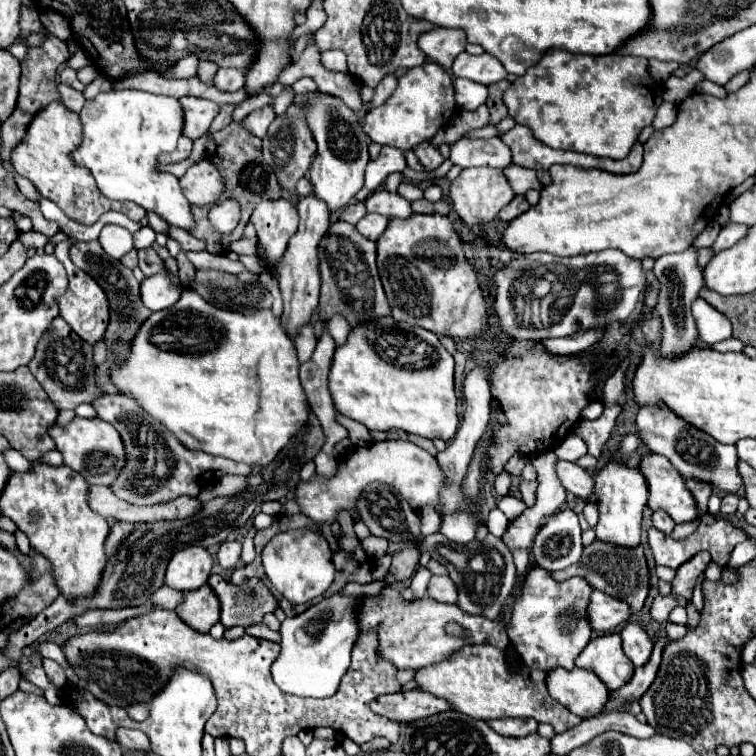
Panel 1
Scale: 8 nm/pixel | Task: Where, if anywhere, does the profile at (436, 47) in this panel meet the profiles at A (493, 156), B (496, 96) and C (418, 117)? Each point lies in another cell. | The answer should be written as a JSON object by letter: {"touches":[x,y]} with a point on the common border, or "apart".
{"A":"apart","B":"apart","C":{"touches":[439,65]}}

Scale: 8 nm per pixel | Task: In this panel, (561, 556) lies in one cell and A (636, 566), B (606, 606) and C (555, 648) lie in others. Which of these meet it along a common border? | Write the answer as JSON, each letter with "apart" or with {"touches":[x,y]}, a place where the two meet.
{"A":{"touches":[581,555]},"B":"apart","C":{"touches":[543,568]}}

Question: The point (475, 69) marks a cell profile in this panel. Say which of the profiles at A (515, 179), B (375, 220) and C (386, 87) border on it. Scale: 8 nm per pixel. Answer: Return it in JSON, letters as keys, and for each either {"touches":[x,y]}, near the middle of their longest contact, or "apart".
{"A":"apart","B":"apart","C":"apart"}

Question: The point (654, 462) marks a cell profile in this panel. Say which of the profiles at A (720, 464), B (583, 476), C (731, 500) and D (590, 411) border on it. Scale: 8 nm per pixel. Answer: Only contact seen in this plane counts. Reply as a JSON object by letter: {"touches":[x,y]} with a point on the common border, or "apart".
{"A":{"touches":[670,463]},"B":"apart","C":"apart","D":"apart"}

